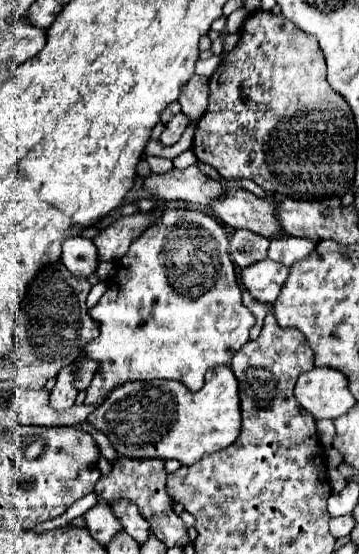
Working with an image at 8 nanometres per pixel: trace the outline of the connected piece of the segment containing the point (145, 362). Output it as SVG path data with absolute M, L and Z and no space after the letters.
M169 208L163 220L131 244L115 273L115 284L109 284L107 292L91 308L93 320L101 322L101 334L85 346L85 354L99 362L99 370L87 388L85 404L101 404L113 388L131 380L179 380L197 392L203 386L205 372L213 366L229 364L233 354L249 340L255 316L241 302L241 288L229 256L227 230L213 216L199 210L181 214L177 208Z

